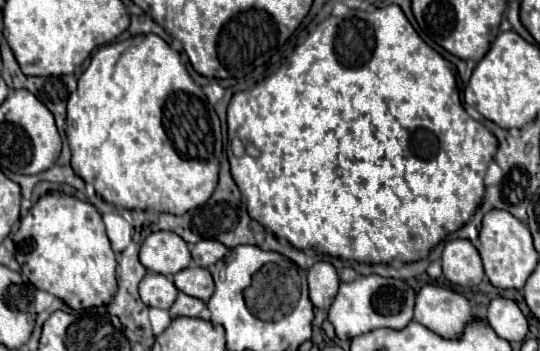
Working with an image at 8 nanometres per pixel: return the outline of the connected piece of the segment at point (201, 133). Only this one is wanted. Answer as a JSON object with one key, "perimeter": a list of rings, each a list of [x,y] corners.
{"perimeter":[[[135,35],[129,37],[121,43],[109,43],[99,47],[93,57],[89,67],[83,71],[83,75],[79,77],[77,89],[70,93],[67,101],[67,141],[71,147],[71,167],[73,171],[85,181],[91,183],[95,187],[95,191],[109,203],[117,205],[117,207],[125,207],[125,209],[157,209],[163,213],[173,213],[173,215],[183,215],[191,209],[201,207],[213,193],[215,185],[217,185],[217,173],[219,173],[219,153],[221,153],[221,125],[219,119],[215,115],[215,111],[211,109],[203,89],[191,79],[191,75],[187,73],[185,65],[181,63],[181,55],[177,51],[173,51],[159,35]]]}

